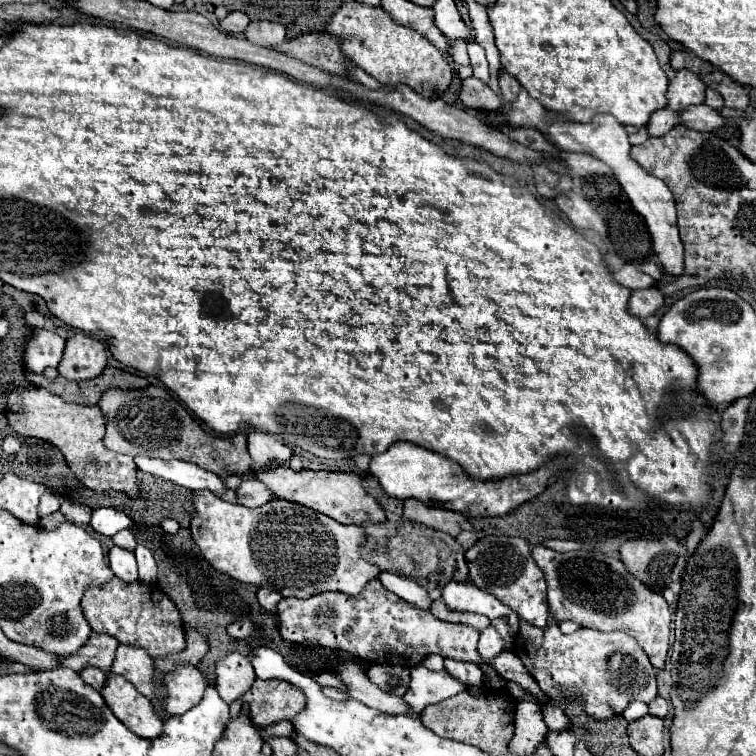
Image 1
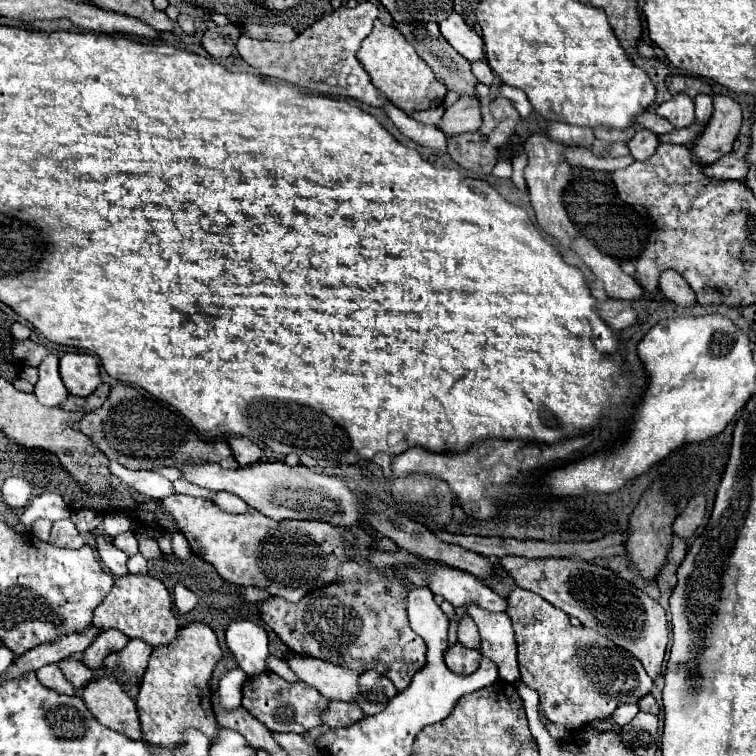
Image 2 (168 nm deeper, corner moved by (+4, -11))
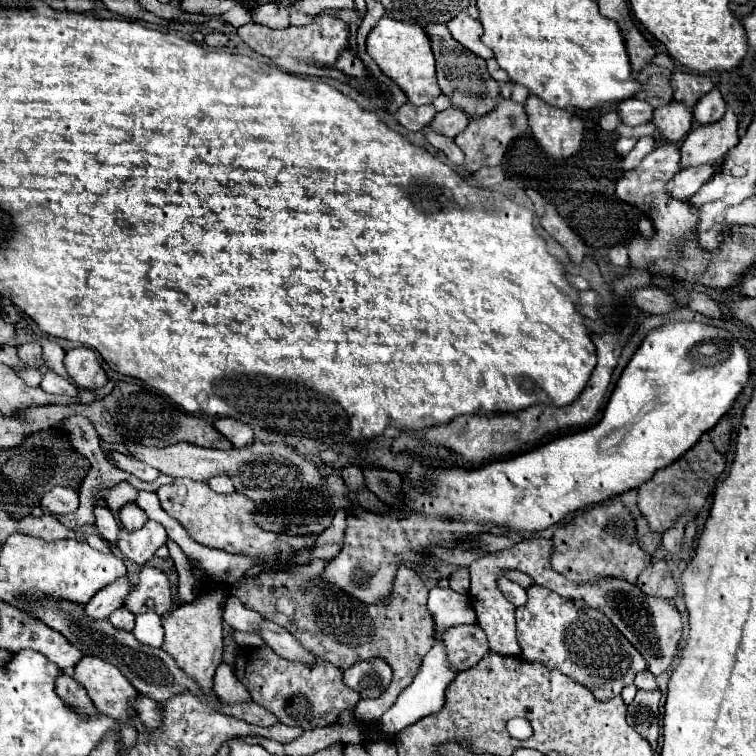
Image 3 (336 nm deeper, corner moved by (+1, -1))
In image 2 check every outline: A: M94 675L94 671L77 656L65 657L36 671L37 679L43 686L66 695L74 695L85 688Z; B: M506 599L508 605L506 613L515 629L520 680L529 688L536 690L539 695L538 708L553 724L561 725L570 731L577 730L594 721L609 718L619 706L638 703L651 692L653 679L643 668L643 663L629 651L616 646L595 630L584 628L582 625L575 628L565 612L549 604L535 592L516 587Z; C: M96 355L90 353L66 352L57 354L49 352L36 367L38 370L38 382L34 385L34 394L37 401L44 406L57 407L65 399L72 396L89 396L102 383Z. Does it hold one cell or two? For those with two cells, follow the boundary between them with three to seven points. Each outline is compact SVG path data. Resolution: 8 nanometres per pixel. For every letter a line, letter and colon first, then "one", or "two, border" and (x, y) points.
A: two, border (58, 663), (57, 665), (64, 677), (77, 691)
B: one
C: two, border (59, 354), (58, 374), (64, 387), (70, 394)

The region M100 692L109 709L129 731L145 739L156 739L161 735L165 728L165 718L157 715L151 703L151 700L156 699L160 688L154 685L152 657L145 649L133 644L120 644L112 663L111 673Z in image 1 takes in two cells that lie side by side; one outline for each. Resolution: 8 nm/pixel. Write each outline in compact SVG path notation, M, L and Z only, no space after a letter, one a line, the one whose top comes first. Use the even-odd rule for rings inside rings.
M137 645L118 646L111 673L121 674L147 699L156 699L156 694L160 692L160 688L154 685L152 657Z
M110 673L100 692L109 709L129 731L145 739L156 739L161 735L165 718L159 717L151 700L121 674Z

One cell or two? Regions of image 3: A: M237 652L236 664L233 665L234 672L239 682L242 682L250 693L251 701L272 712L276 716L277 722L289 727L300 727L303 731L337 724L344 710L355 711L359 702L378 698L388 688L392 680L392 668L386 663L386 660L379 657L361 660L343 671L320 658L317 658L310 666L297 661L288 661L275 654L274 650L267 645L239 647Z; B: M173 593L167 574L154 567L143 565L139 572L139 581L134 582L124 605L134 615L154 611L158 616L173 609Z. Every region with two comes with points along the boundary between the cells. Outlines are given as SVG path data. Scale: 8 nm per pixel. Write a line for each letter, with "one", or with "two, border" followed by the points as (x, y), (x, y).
A: two, border (343, 671), (343, 683), (352, 689), (362, 700)
B: one

